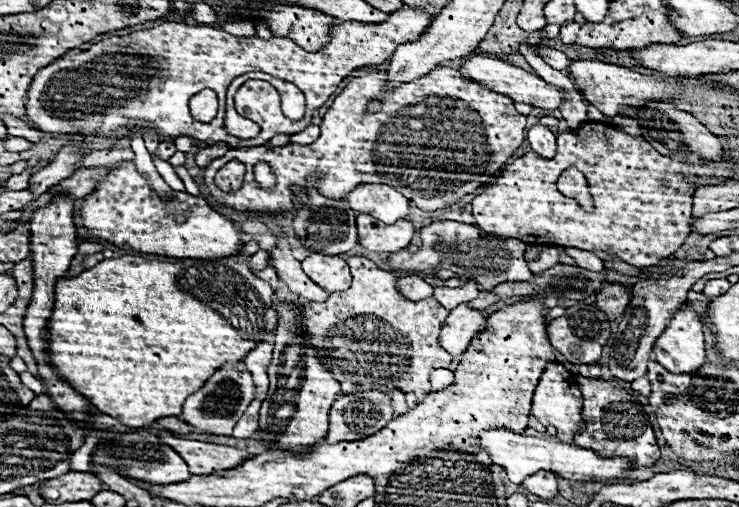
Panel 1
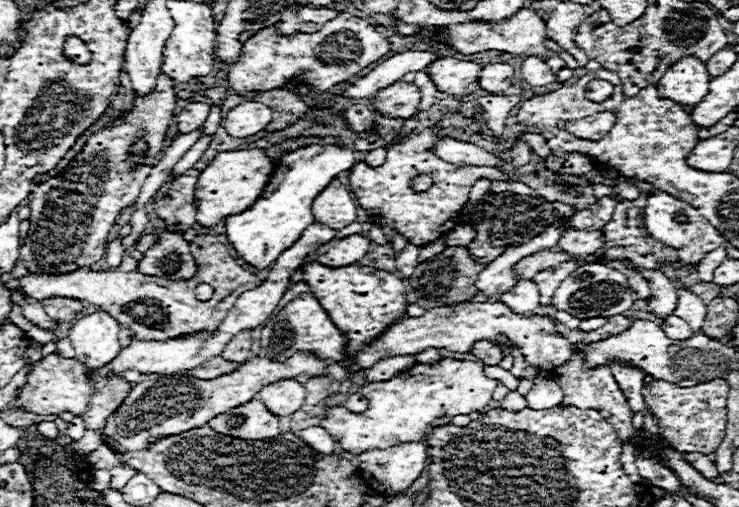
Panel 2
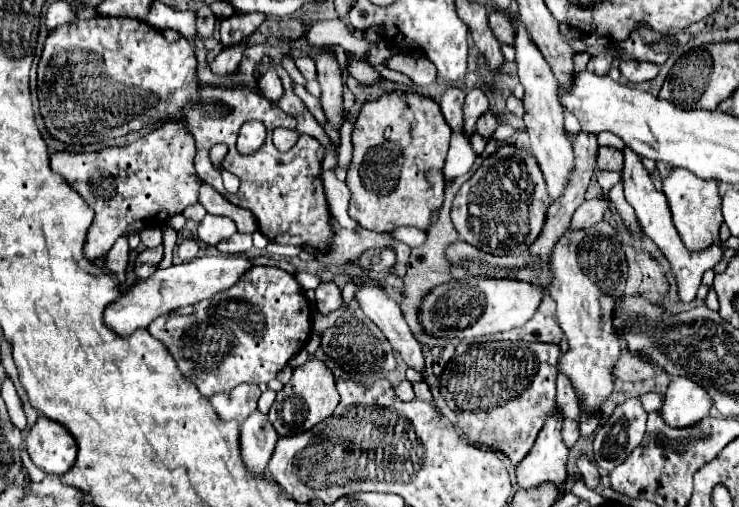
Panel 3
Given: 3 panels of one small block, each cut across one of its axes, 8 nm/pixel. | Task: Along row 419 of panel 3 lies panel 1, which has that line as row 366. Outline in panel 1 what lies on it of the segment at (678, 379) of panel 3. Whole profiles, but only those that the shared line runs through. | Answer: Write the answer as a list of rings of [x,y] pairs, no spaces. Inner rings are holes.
[[[684,304],[674,314],[674,320],[658,336],[652,350],[656,362],[674,374],[694,374],[706,364],[702,322],[692,306]]]

